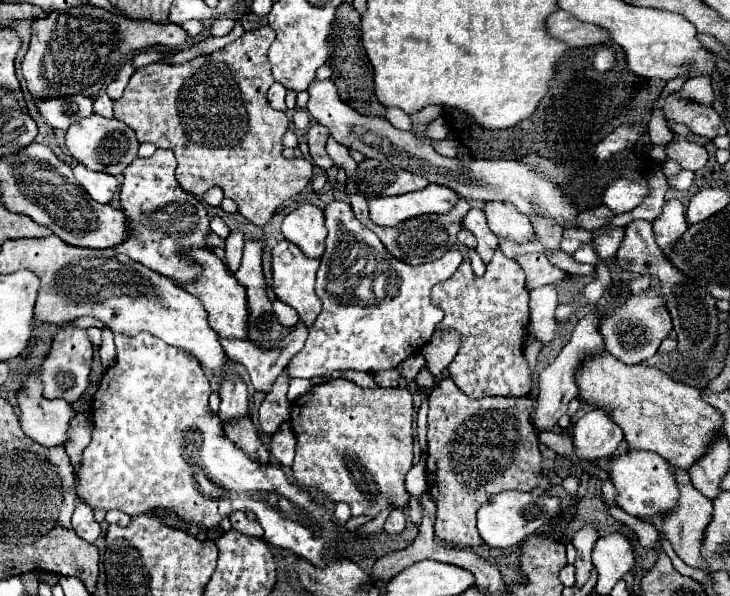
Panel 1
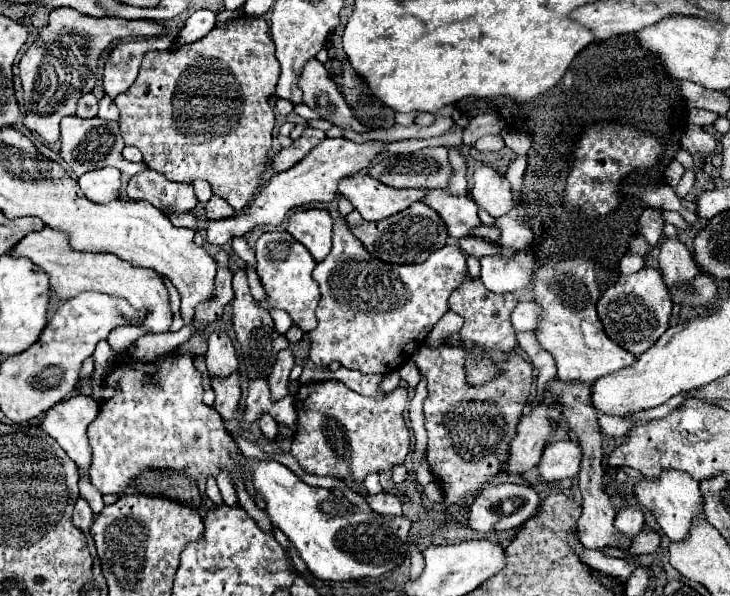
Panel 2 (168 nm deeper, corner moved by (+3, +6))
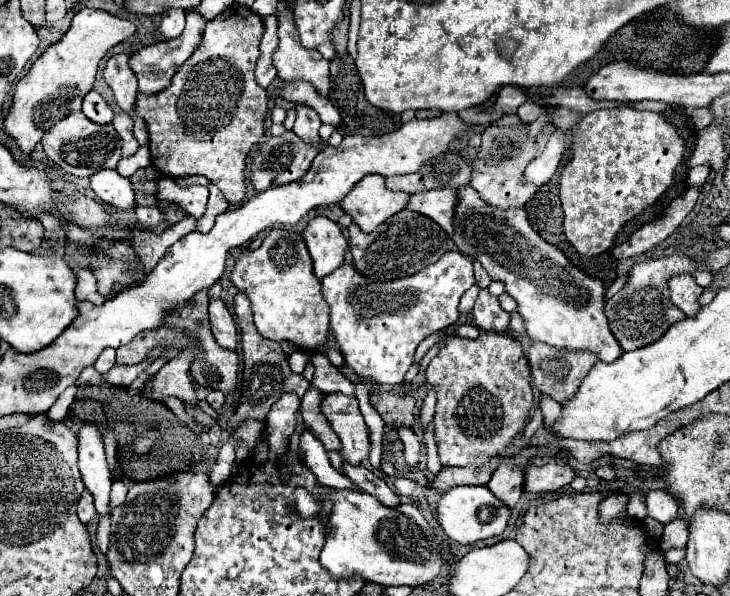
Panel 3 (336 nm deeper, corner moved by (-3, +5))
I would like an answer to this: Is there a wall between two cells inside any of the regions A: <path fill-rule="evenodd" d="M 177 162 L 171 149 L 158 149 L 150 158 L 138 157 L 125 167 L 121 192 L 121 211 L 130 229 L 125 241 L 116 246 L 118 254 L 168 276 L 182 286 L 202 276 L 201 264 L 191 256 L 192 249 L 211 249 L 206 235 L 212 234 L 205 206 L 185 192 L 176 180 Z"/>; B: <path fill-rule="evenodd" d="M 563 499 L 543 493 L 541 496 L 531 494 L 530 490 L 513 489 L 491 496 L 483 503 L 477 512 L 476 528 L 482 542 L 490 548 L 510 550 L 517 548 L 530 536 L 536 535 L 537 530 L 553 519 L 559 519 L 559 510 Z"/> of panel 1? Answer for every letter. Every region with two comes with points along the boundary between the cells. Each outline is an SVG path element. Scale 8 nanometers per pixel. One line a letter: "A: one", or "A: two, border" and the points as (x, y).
A: one
B: one

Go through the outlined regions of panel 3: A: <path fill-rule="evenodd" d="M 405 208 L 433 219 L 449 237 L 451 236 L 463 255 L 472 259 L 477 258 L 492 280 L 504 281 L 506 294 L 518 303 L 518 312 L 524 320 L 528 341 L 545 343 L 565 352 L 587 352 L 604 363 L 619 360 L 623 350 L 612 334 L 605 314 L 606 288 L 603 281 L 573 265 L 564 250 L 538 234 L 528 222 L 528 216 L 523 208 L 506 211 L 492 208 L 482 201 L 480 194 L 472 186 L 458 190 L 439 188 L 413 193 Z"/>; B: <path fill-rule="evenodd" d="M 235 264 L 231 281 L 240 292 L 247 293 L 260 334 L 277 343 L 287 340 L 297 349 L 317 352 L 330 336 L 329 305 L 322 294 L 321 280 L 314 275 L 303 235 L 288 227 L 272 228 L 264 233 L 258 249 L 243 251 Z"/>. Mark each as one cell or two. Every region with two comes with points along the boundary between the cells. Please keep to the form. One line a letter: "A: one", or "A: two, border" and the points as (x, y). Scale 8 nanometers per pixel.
A: two, border (457, 190), (459, 201), (455, 207), (452, 236)
B: one

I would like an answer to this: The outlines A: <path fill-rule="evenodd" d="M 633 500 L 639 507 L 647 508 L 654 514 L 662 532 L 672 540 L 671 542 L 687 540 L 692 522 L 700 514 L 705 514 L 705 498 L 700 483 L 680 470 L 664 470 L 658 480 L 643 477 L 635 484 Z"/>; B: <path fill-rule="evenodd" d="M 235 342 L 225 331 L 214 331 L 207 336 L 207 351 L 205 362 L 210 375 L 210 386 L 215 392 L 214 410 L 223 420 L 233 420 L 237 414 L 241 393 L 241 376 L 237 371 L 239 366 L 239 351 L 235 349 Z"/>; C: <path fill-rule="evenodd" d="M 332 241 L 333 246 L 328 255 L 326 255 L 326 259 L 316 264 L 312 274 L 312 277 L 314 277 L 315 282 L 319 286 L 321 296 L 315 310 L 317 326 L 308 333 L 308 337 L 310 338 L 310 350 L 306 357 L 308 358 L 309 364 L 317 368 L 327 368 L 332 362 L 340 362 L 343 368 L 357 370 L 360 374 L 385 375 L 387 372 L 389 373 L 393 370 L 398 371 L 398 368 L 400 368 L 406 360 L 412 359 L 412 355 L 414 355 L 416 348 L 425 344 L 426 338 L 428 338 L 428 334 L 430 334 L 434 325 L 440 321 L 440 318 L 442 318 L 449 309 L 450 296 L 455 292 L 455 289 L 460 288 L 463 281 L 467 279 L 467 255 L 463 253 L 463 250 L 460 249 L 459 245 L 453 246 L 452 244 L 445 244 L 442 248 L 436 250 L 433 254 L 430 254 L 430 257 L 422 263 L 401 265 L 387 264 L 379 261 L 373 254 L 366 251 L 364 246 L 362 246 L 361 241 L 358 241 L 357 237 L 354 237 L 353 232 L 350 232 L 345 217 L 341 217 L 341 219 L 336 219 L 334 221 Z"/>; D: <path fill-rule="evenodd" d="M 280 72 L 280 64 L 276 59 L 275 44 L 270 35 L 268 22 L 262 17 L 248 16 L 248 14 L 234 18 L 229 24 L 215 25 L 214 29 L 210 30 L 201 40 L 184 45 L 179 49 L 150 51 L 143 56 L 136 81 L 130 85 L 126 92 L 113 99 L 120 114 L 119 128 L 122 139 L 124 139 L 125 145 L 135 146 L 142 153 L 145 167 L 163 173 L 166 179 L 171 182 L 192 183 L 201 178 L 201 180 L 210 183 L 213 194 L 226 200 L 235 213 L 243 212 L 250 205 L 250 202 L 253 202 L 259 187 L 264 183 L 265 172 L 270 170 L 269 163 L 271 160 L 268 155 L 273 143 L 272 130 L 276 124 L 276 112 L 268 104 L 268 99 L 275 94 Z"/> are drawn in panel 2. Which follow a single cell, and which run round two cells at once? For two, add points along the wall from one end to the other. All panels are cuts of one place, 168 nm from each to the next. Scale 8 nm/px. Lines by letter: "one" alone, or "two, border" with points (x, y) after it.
A: one
B: two, border (236, 371), (232, 371), (225, 378), (210, 377)
C: one
D: one

